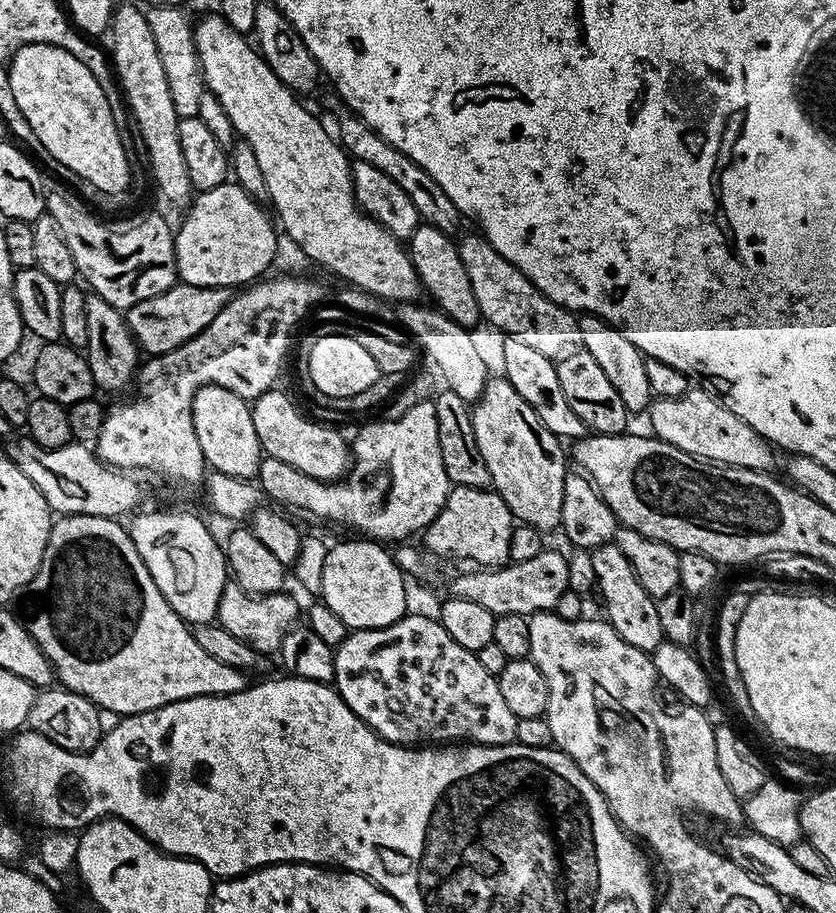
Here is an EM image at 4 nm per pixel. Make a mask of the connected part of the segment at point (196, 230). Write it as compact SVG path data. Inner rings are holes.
M225 182L210 190L200 192L187 209L187 211L189 210L188 217L181 222L180 228L178 224L174 232L177 277L190 286L229 290L235 289L237 286L251 285L257 278L263 277L267 273L264 271L271 266L272 259L276 256L278 228L273 217L271 215L268 217L260 208L263 207L248 196L246 190L242 190L240 185L235 182Z

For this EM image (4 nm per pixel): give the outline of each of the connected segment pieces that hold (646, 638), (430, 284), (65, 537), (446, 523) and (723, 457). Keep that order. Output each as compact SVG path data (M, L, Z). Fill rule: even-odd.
M616 543L603 544L591 549L594 558L595 591L604 599L604 612L607 623L622 638L622 642L630 642L630 646L638 646L638 650L646 653L656 651L659 644L665 643L662 622L658 619L658 606L650 594L638 582L638 574L634 574L634 566L630 566L630 558L618 550Z
M423 222L417 224L406 241L406 251L414 270L420 279L421 289L426 293L433 305L459 328L475 329L482 317L478 298L474 298L474 286L470 286L470 274L460 257L457 241L449 233L438 230Z
M61 515L53 523L50 538L46 542L46 550L42 554L42 562L38 566L34 578L28 583L28 587L23 589L24 629L28 631L30 638L34 638L34 642L38 642L42 654L46 654L55 679L72 692L90 698L96 707L105 713L117 712L117 717L120 718L136 716L140 712L153 712L155 708L161 708L179 700L189 700L195 696L229 696L243 690L246 687L245 673L238 671L234 666L226 666L226 662L218 662L218 658L210 658L210 654L206 654L206 650L202 650L202 646L198 646L195 631L180 619L177 612L170 606L170 602L166 602L162 590L158 590L154 578L150 578L150 570L146 570L146 566L134 546L129 529L125 525L123 528L120 524L123 523L111 516Z
M455 486L449 491L444 509L436 515L434 522L430 522L422 533L423 547L437 558L449 556L452 560L473 560L473 565L485 568L499 568L509 563L510 534L514 527L512 512L502 502L502 498L495 490L486 488L471 488L470 486Z
M693 387L679 398L653 399L650 409L651 431L662 442L678 446L678 450L695 456L697 460L719 464L725 468L768 472L772 464L773 445L763 440L750 426L746 426L746 422L742 422L738 414L720 403L711 391L700 388Z

